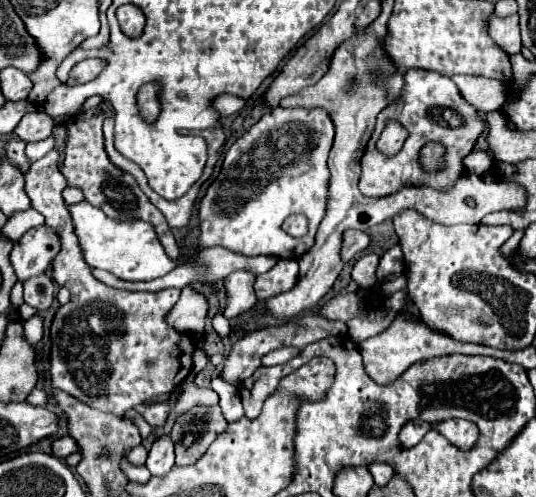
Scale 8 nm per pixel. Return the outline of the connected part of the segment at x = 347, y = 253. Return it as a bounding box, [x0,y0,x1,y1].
[341,230,371,262]

